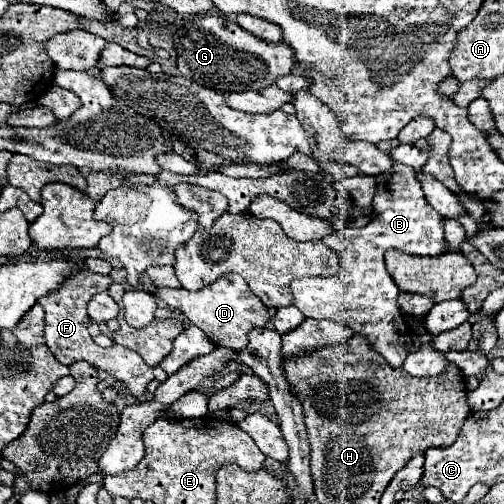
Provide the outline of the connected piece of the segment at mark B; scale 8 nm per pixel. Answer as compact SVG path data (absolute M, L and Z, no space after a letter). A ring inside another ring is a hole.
M394 162L392 170L376 176L378 192L374 196L374 214L368 226L356 230L336 230L324 238L324 244L338 252L340 270L326 280L298 278L290 282L292 304L300 308L306 318L334 320L342 326L352 328L368 338L370 346L380 352L390 366L400 366L408 356L406 338L410 328L402 316L398 302L399 288L384 266L384 254L388 248L412 252L420 256L438 256L446 248L442 216L422 196L418 180L414 180L414 168Z

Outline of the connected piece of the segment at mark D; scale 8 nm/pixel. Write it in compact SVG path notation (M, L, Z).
M234 272L220 276L212 284L208 284L196 292L190 292L184 288L178 288L178 290L152 288L152 294L156 298L160 298L162 302L166 302L170 308L178 308L194 326L198 326L202 332L206 332L206 336L210 338L212 344L232 348L236 352L246 348L248 332L252 328L266 326L266 322L270 318L268 308L258 300L258 296L254 296L248 290L248 284L244 280L240 280L240 276Z

